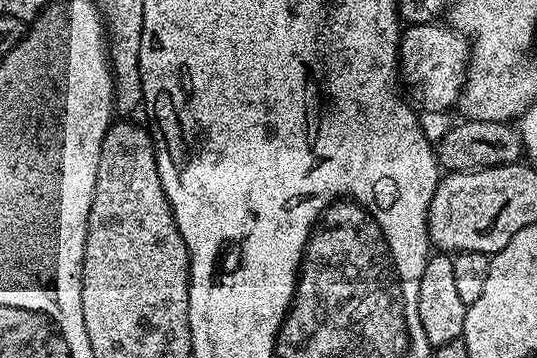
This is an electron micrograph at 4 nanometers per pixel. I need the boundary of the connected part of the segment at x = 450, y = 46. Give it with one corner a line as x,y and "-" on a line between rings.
427,22
408,26
400,36
400,77
407,101
417,111
451,111
459,103
468,75
468,57
472,55
469,39
447,25

